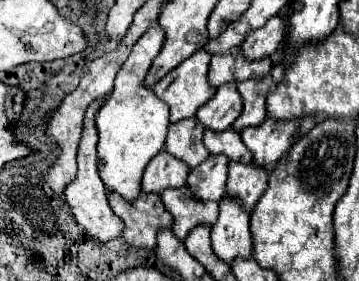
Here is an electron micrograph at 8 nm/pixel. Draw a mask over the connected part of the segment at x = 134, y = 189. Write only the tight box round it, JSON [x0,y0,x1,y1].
[96,24,168,200]

